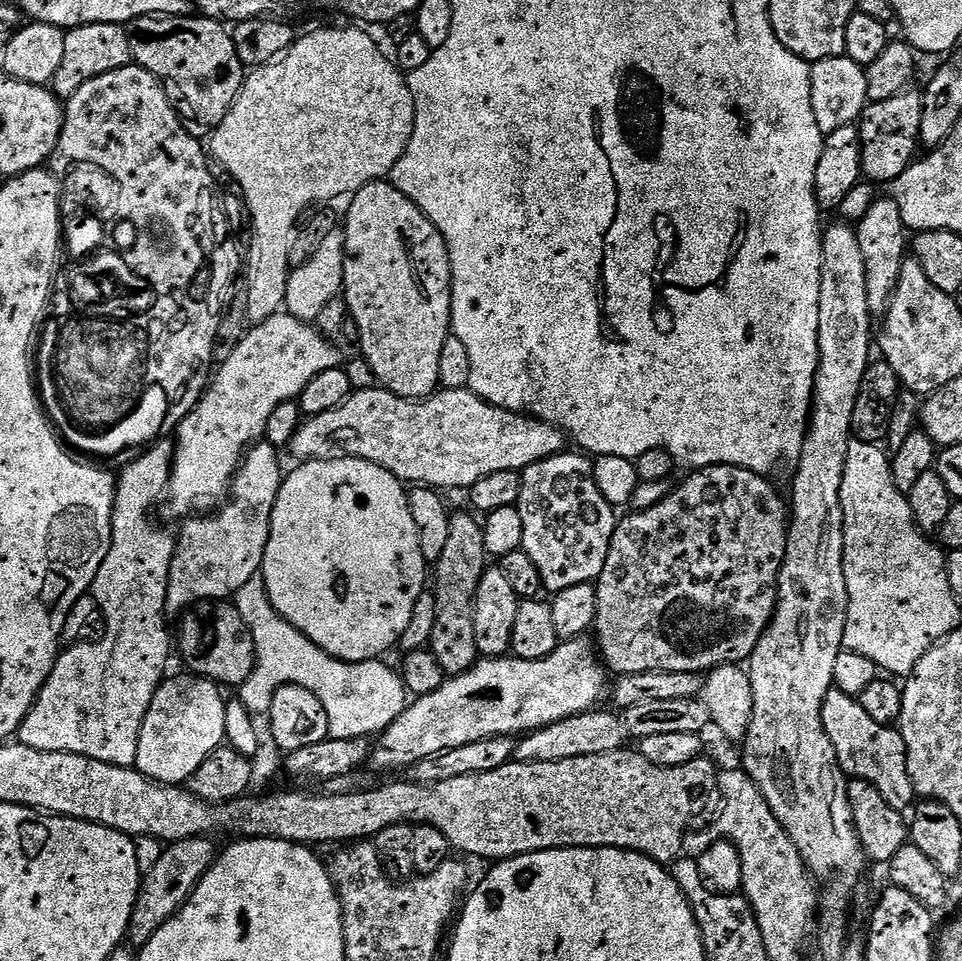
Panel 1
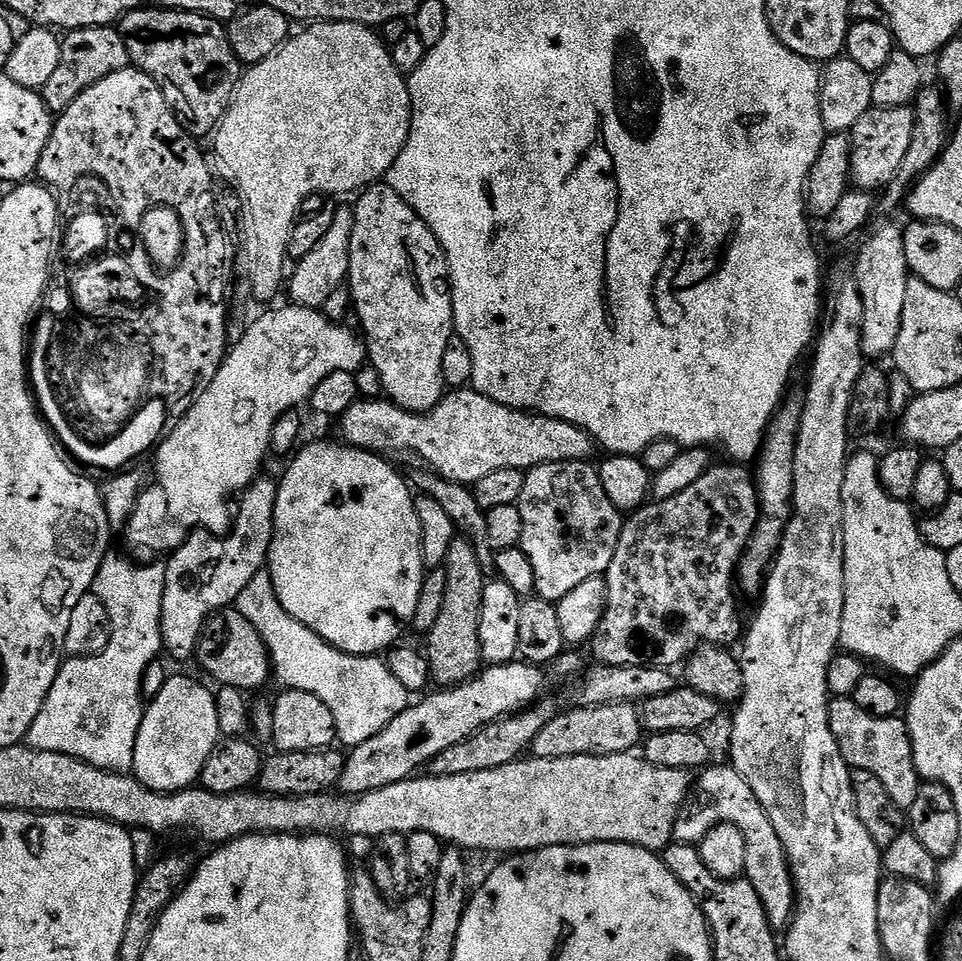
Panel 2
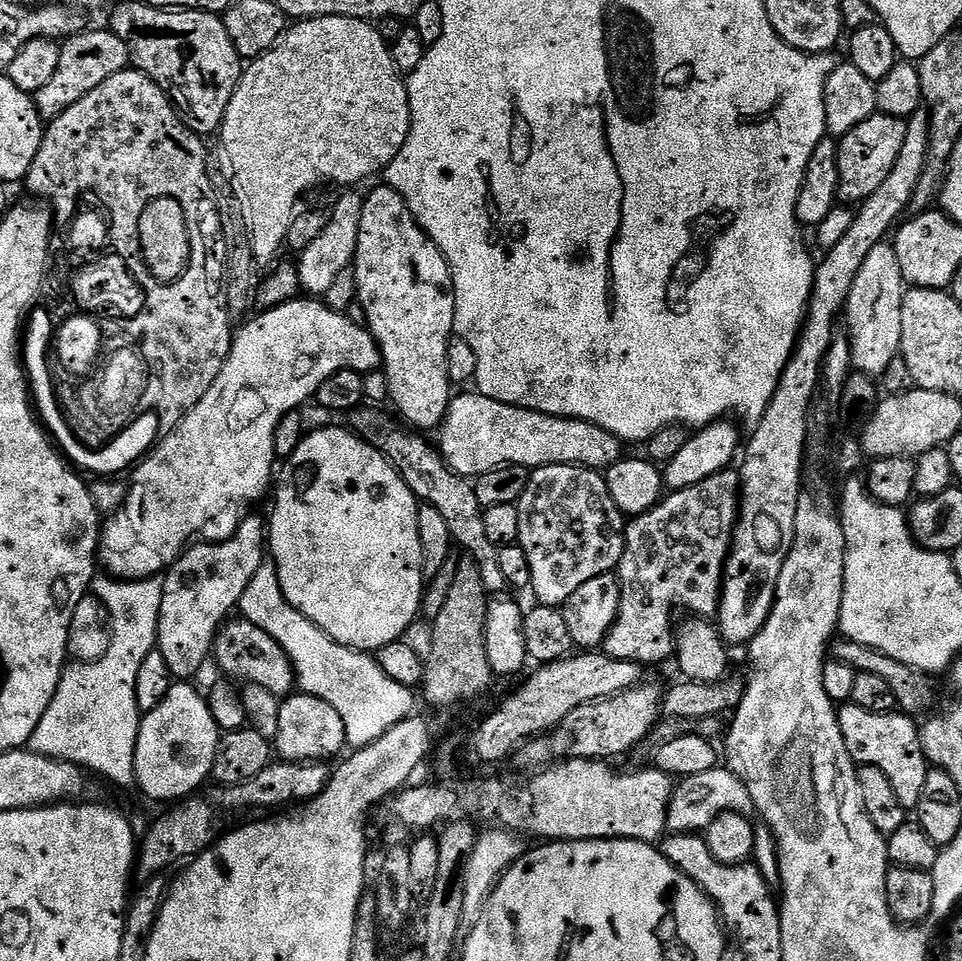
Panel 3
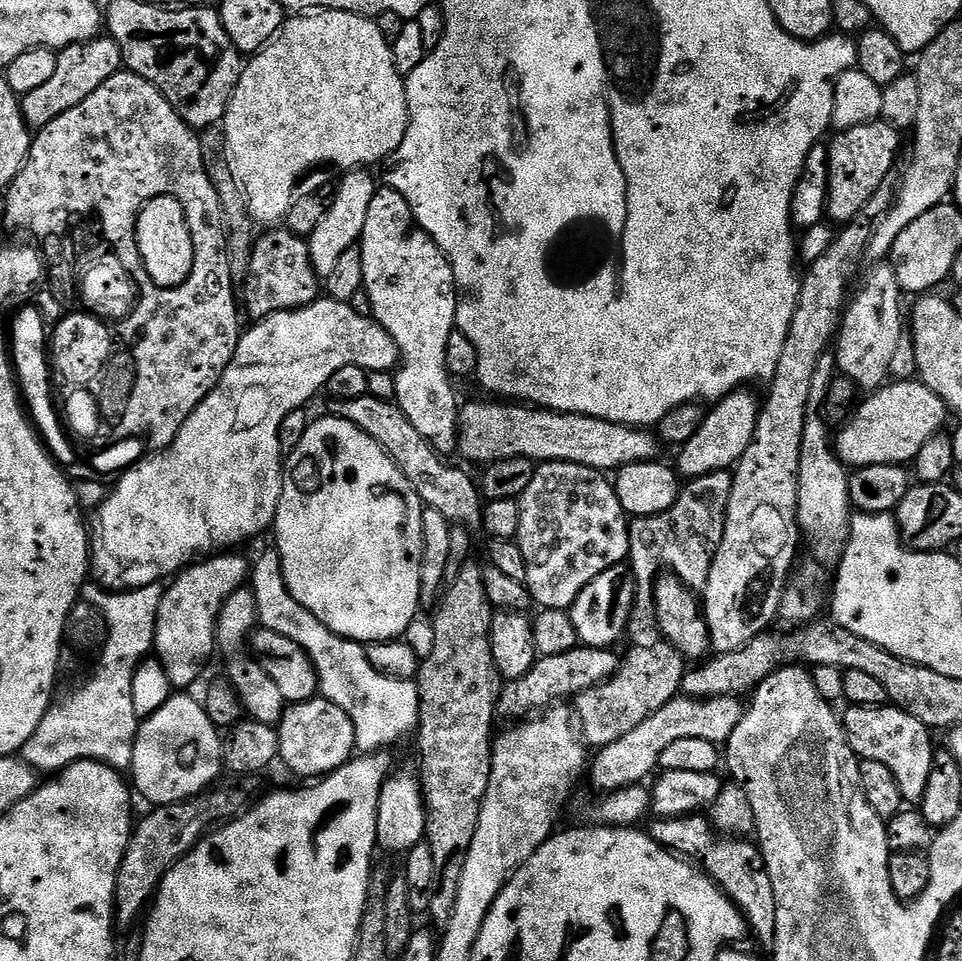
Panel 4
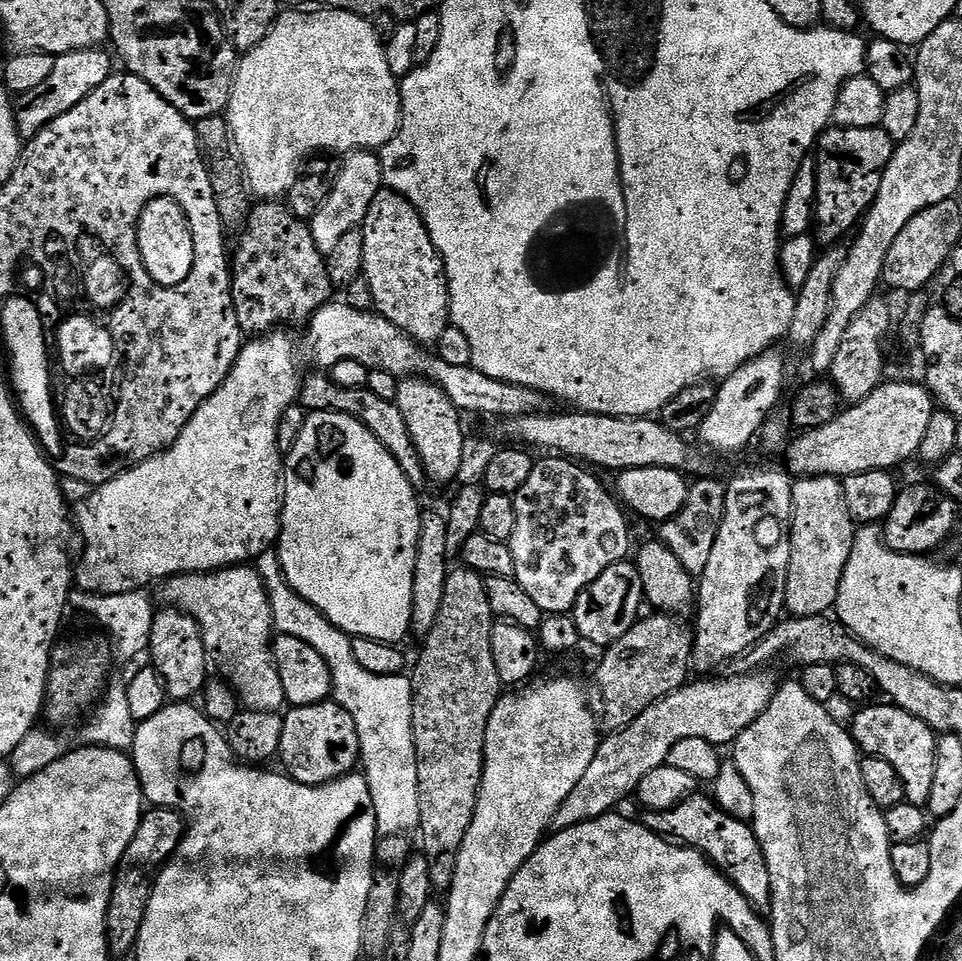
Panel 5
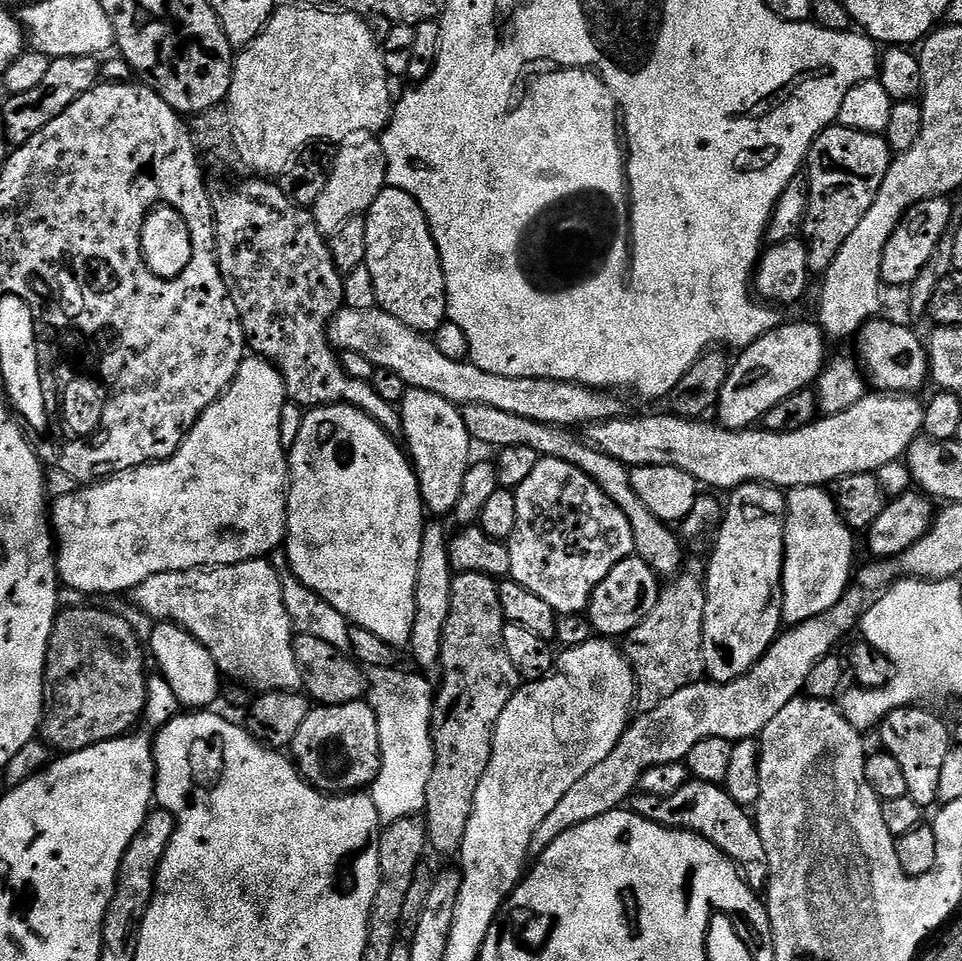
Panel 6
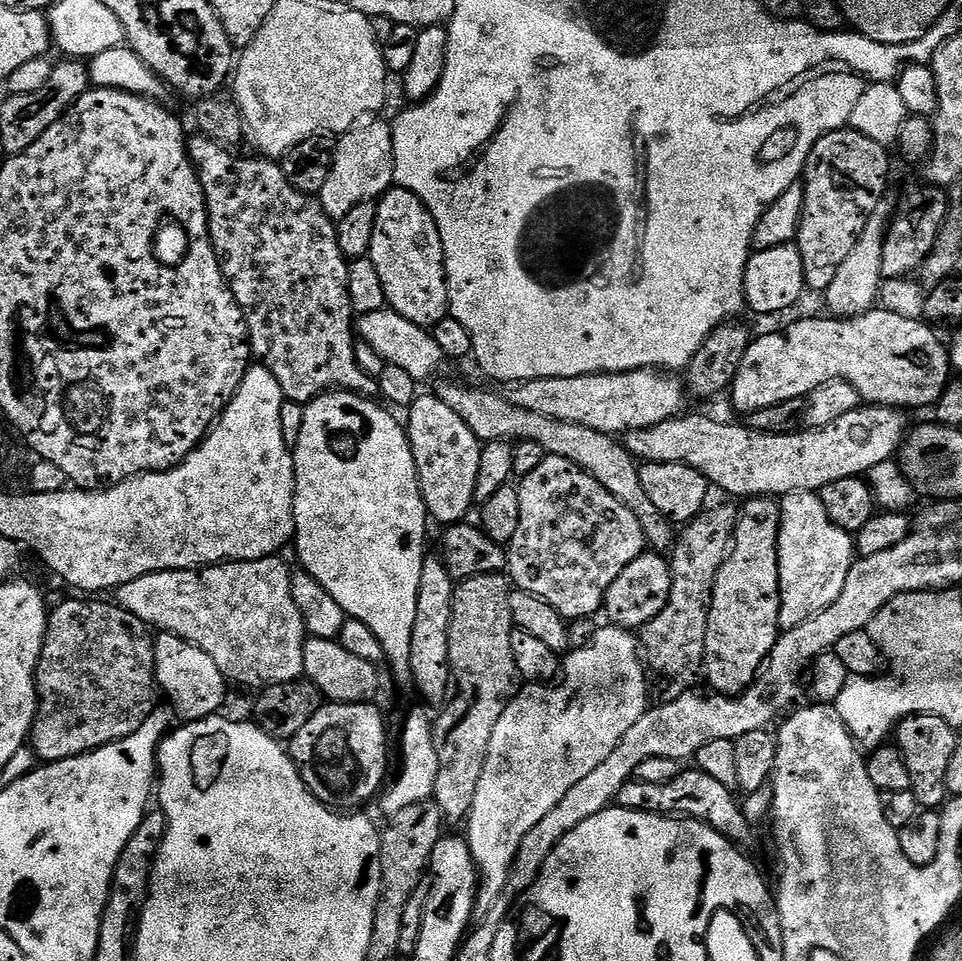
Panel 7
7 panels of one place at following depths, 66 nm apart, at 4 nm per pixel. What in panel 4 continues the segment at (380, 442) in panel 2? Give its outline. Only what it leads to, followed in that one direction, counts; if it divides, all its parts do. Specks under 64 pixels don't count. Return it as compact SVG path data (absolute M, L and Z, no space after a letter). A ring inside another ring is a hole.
M512 402L492 403L496 404L468 404L460 408L458 452L468 460L491 462L521 456L533 462L577 464L601 474L612 474L661 455L659 439L642 428L569 412L549 412L535 406L517 406Z

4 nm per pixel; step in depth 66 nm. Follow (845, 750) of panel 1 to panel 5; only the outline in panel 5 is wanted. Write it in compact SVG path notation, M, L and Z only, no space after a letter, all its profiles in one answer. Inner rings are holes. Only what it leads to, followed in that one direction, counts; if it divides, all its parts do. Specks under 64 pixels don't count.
M891 702L884 704L869 703L861 707L860 712L850 723L850 731L856 747L864 756L883 758L890 762L904 783L905 801L919 808L924 808L930 798L930 790L934 787L934 770L936 766L936 748L938 733L922 718L914 718L914 714L906 714L906 710L896 707Z

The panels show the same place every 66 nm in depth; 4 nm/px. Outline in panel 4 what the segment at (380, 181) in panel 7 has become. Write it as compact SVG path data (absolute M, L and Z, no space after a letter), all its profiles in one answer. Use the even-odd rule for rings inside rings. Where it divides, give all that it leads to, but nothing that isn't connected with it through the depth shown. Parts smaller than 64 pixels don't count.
M348 170L339 177L336 193L330 202L330 210L326 210L326 218L314 226L311 236L307 237L308 249L316 275L327 278L334 274L334 266L346 254L346 250L357 247L362 230L366 226L366 214L370 211L370 202L374 202L374 194L378 184L372 181L371 171Z

